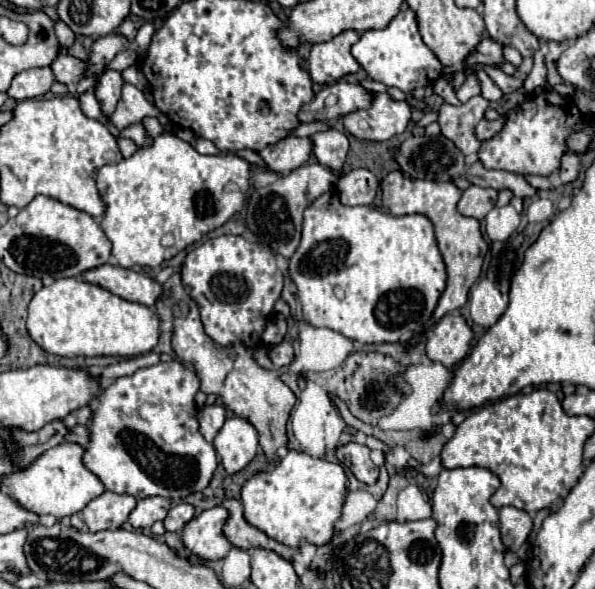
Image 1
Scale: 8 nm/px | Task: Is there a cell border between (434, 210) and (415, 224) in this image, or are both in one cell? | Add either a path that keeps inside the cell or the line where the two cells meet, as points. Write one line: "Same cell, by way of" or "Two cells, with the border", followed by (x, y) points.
Two cells, with the border (382, 208), (385, 208), (386, 211), (395, 216), (411, 214), (427, 216), (433, 223), (435, 238), (437, 239), (441, 256), (443, 256), (446, 270)

